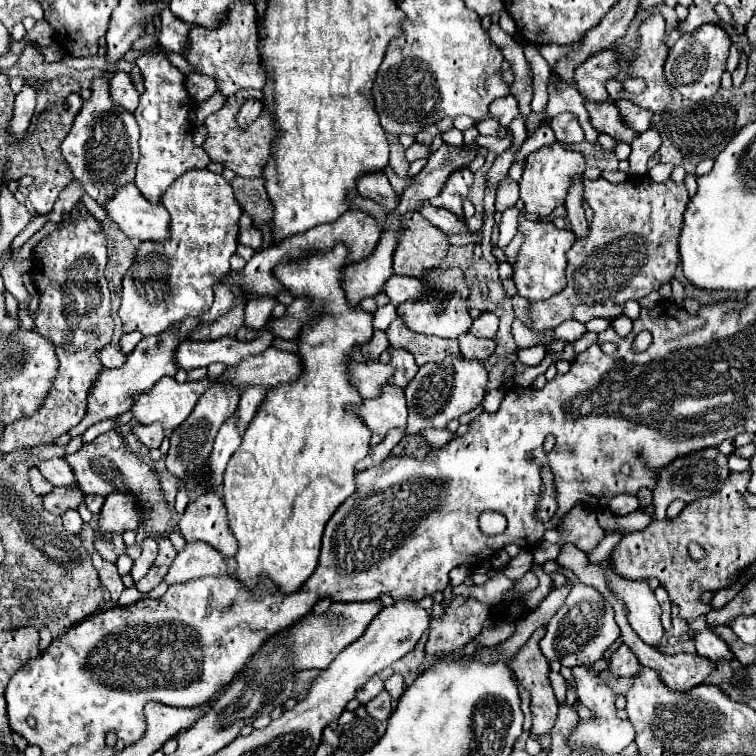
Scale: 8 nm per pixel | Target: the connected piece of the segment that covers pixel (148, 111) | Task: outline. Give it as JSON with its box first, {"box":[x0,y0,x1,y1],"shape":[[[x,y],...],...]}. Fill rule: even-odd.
{"box":[135,54,211,204],"shape":[[[149,54],[135,60],[141,70],[145,92],[141,94],[139,106],[135,110],[135,120],[141,128],[141,158],[137,162],[135,186],[151,200],[153,204],[161,204],[163,192],[171,188],[171,184],[189,170],[203,170],[209,166],[211,158],[203,148],[193,144],[193,126],[189,122],[189,110],[195,102],[187,96],[185,90],[185,75],[179,70],[173,70],[169,60],[163,54]]]}

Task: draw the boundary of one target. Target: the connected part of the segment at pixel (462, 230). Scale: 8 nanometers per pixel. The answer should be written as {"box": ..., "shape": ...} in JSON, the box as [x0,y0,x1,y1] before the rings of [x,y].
{"box":[419,202,473,234],"shape":[[[425,202],[419,212],[431,220],[431,224],[435,224],[437,228],[441,228],[445,234],[473,234],[469,232],[467,224],[463,220],[459,220],[453,212],[447,212],[447,210],[439,210],[439,208],[433,208],[429,202]]]}

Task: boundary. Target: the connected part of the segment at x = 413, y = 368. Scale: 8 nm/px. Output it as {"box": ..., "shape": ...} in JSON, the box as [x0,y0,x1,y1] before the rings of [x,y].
{"box":[389,348,419,388],"shape":[[[391,348],[391,366],[395,368],[395,374],[391,376],[389,384],[395,384],[399,388],[407,388],[407,384],[415,378],[419,366],[415,364],[415,358],[407,350],[395,350]]]}

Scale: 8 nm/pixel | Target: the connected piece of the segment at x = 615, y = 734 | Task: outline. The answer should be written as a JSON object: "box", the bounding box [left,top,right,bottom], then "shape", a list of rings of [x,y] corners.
{"box":[569,666,635,754],"shape":[[[587,666],[573,668],[573,676],[575,676],[575,682],[577,682],[581,704],[591,708],[593,714],[595,714],[595,720],[579,722],[579,726],[571,734],[569,740],[571,740],[573,748],[587,744],[587,746],[593,746],[593,748],[597,748],[597,750],[601,750],[605,754],[617,754],[617,752],[625,750],[635,740],[635,728],[633,728],[631,722],[617,718],[617,710],[615,708],[616,697],[611,687],[601,682],[599,676],[593,674]]]}

